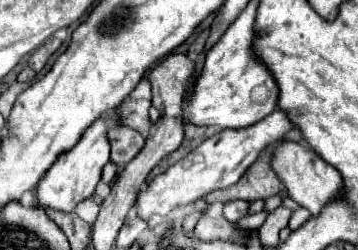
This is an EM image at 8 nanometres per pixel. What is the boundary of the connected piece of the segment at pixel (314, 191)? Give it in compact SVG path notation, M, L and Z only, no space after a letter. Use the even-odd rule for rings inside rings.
M288 141L280 143L274 151L272 167L278 173L284 187L288 189L288 195L300 207L306 207L312 215L318 215L330 201L336 201L338 197L342 197L342 177L338 177L338 169L334 169L332 165L326 165L326 161L322 161L322 157L314 155L312 151L304 149L298 143L288 143Z

